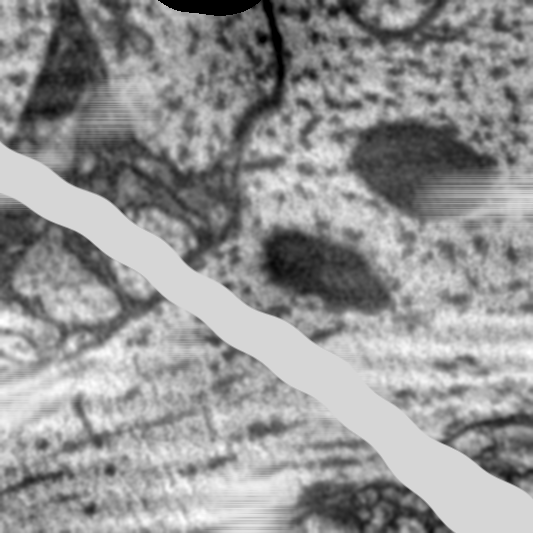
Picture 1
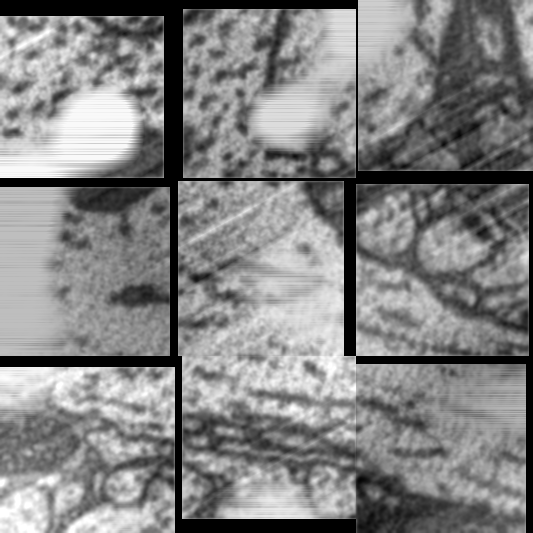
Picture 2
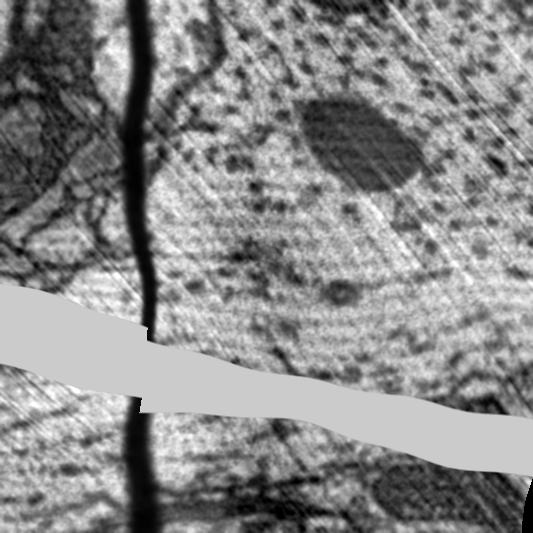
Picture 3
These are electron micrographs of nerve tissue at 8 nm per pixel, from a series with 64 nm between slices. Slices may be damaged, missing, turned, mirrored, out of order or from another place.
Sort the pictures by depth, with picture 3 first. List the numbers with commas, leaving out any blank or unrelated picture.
3, 2, 1

